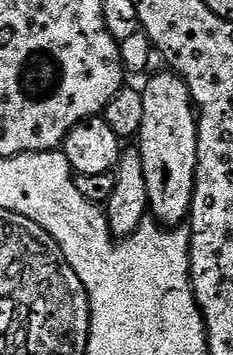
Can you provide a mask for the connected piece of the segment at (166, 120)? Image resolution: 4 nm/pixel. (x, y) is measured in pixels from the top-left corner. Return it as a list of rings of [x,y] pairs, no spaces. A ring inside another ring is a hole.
[[[161,70],[150,75],[140,89],[143,94],[143,126],[139,137],[139,151],[143,172],[147,178],[149,211],[162,225],[181,226],[190,219],[193,211],[193,195],[197,185],[197,121],[199,119],[193,102],[193,95],[185,79],[172,70]]]

